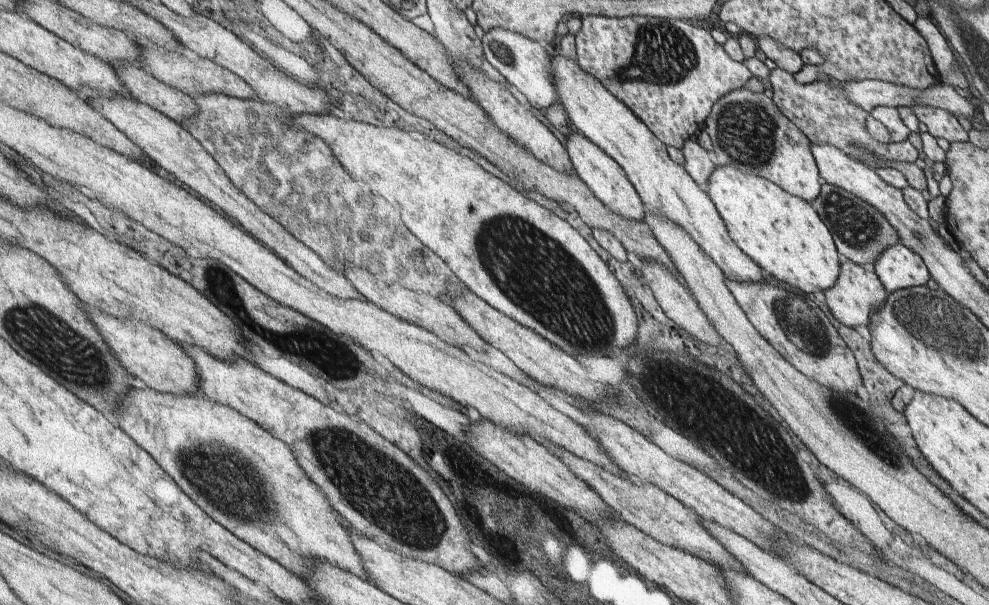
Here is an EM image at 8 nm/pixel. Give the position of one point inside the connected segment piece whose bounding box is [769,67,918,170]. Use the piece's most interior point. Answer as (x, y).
(821, 110)

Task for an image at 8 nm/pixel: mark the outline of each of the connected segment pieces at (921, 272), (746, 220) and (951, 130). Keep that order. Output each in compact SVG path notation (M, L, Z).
M900 242L883 250L871 267L888 293L926 285L931 277L920 256Z
M716 165L708 179L706 191L715 201L716 208L719 209L720 216L723 217L732 240L761 269L770 272L770 276L810 294L820 290L824 292L836 282L843 258L837 251L832 233L808 201L792 195L770 179L754 176L754 174L747 173L744 169L734 168L732 165Z
M914 105L910 108L917 114L918 120L927 126L928 133L934 138L944 138L949 143L968 141L968 132L951 112L931 106Z

